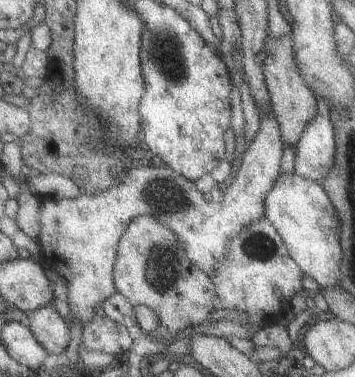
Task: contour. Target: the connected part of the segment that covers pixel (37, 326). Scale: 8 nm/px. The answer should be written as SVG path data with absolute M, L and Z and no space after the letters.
M55 305L42 307L33 314L29 314L31 328L37 339L49 350L49 354L62 354L68 350L68 346L72 344L72 330L68 326L68 322L62 318L62 314L58 312Z

